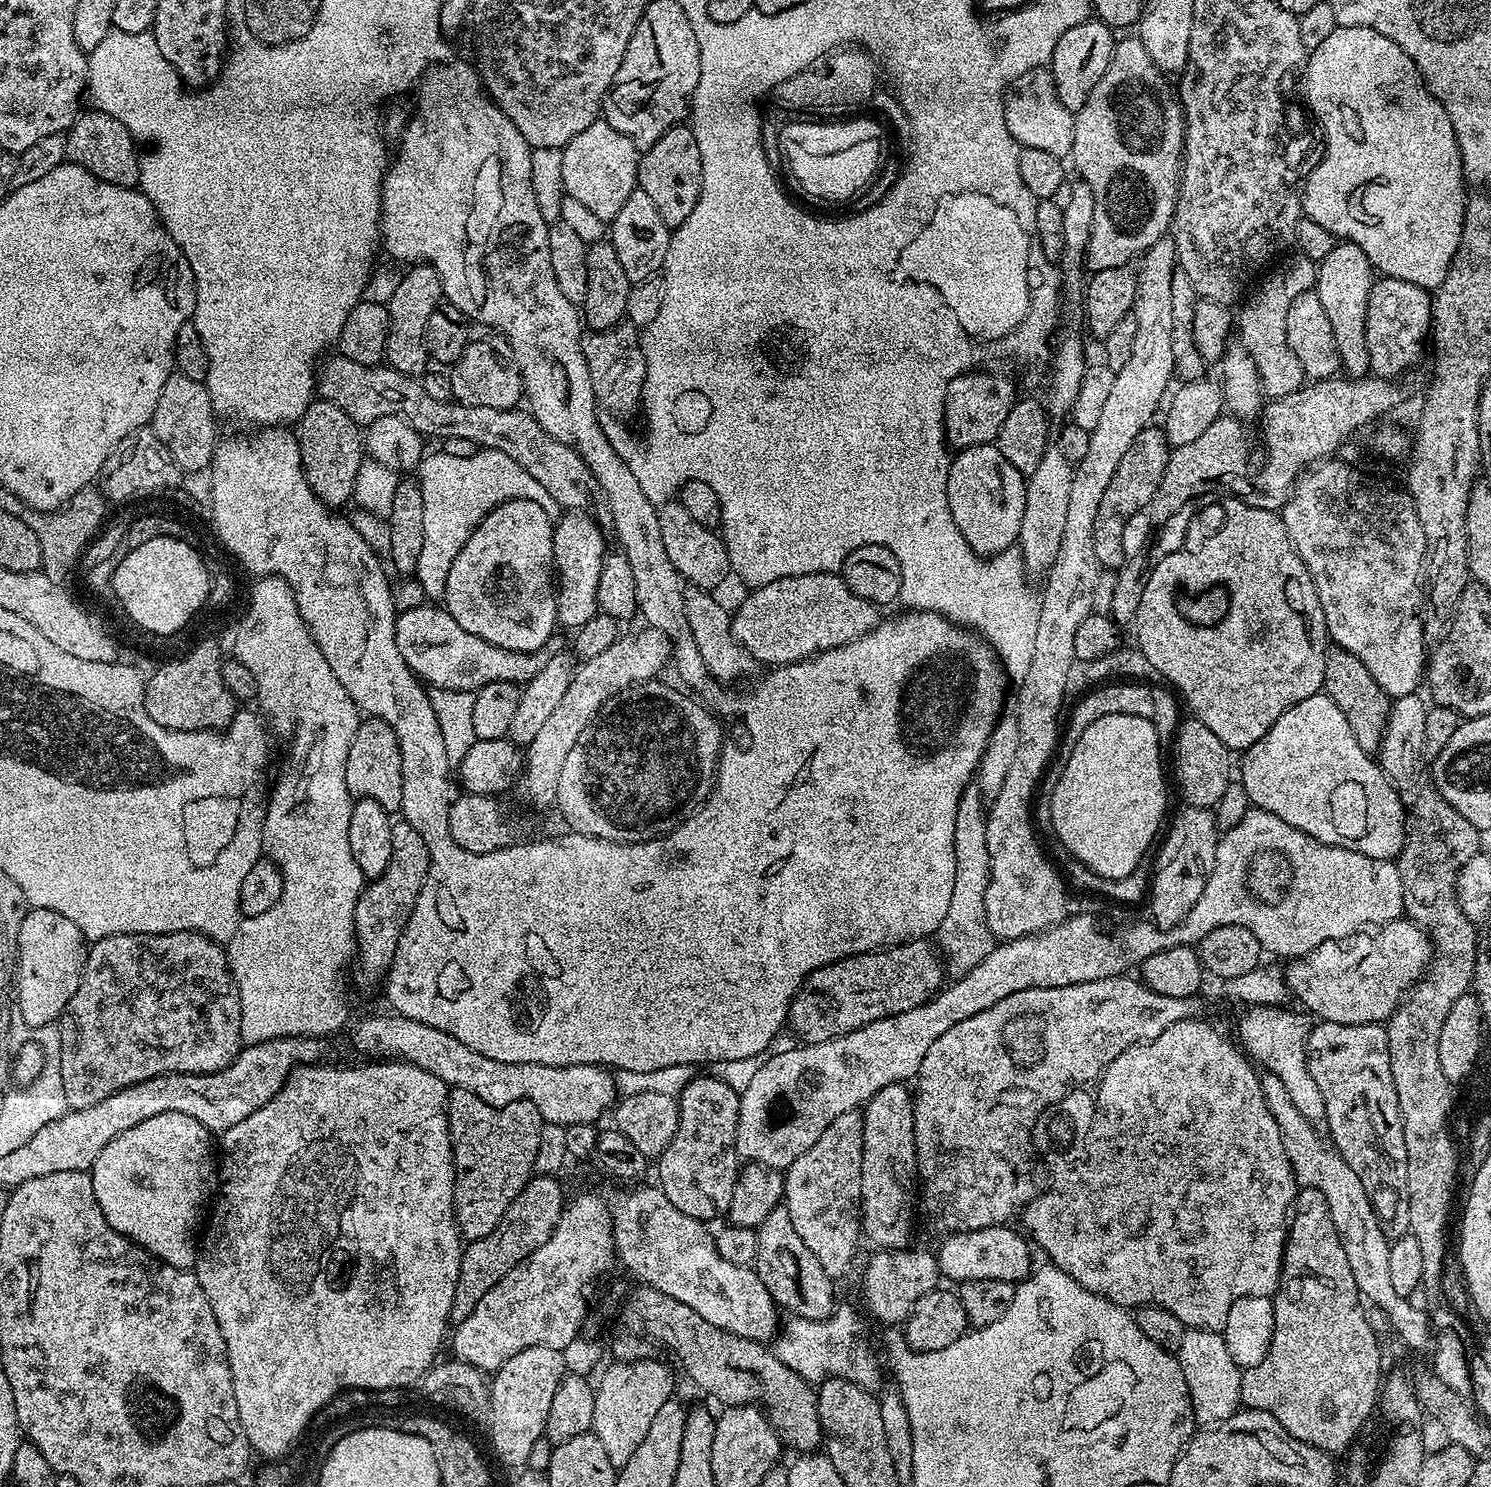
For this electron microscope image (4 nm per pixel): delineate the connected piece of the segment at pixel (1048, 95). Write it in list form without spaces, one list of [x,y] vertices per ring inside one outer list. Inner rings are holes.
[[[1047,67],[1032,68],[1014,78],[1004,94],[1004,106],[1010,113],[1008,126],[1014,130],[1017,141],[1034,142],[1035,147],[1061,158],[1071,153],[1074,146],[1074,114],[1058,102],[1054,78]],[[1032,111],[1040,112],[1040,117],[1032,116]]]

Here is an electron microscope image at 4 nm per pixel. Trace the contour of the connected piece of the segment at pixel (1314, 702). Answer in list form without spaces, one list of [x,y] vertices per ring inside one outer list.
[[[1314,695],[1298,702],[1290,710],[1286,710],[1286,714],[1282,714],[1282,718],[1278,718],[1278,722],[1274,722],[1274,726],[1270,726],[1270,730],[1266,730],[1266,734],[1261,740],[1251,744],[1249,748],[1243,749],[1241,756],[1244,757],[1238,760],[1238,783],[1245,787],[1251,807],[1261,808],[1270,814],[1278,814],[1278,818],[1282,818],[1282,822],[1290,822],[1290,826],[1294,826],[1294,830],[1302,830],[1302,834],[1323,844],[1354,850],[1358,854],[1366,854],[1366,858],[1395,861],[1399,857],[1400,851],[1406,843],[1406,804],[1400,801],[1401,793],[1396,785],[1385,776],[1379,763],[1366,750],[1362,750],[1362,746],[1358,746],[1354,734],[1350,734],[1350,726],[1346,723],[1346,717],[1342,714],[1342,710],[1338,710],[1338,706],[1334,706],[1334,702],[1328,696]]]

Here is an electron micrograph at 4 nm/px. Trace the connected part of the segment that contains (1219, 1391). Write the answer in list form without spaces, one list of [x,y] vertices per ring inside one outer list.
[[[1201,1328],[1187,1329],[1174,1355],[1185,1377],[1186,1388],[1190,1393],[1191,1410],[1197,1427],[1203,1429],[1216,1427],[1222,1421],[1228,1420],[1241,1405],[1243,1373],[1228,1354],[1221,1333],[1202,1331]]]

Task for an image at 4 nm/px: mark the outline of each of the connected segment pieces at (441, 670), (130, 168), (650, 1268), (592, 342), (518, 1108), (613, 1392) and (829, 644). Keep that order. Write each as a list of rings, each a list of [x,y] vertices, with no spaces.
[[[425,602],[418,610],[406,610],[396,618],[398,650],[402,658],[406,658],[406,666],[410,666],[425,685],[470,693],[495,680],[523,686],[543,667],[545,657],[540,652],[502,650],[478,638],[478,634],[462,630],[447,607],[439,607],[431,608],[431,603]]]
[[[95,110],[81,111],[64,136],[64,141],[67,159],[71,163],[82,165],[87,172],[94,174],[99,180],[123,188],[136,188],[139,185],[138,145],[126,130],[126,126],[118,122],[118,118],[110,118],[110,114]]]
[[[658,1186],[642,1188],[630,1194],[614,1192],[609,1194],[607,1201],[615,1228],[617,1259],[639,1279],[639,1283],[685,1303],[697,1311],[700,1318],[724,1332],[763,1344],[777,1335],[780,1328],[780,1310],[773,1296],[753,1267],[727,1262],[718,1254],[715,1237],[711,1231],[708,1232],[709,1227],[703,1221],[682,1214]]]
[[[621,322],[605,332],[589,331],[580,345],[586,354],[586,364],[590,366],[590,382],[594,386],[597,405],[605,413],[613,412],[616,418],[630,415],[635,408],[637,411],[644,399],[646,358],[642,354],[640,332],[636,325]]]
[[[453,1088],[449,1091],[448,1129],[450,1130],[450,1138],[452,1139],[452,1161],[456,1167],[456,1181],[454,1182],[454,1190],[452,1191],[452,1203],[454,1205],[456,1227],[460,1229],[460,1235],[465,1241],[471,1242],[486,1238],[486,1234],[490,1234],[490,1230],[494,1230],[494,1226],[498,1226],[498,1222],[502,1222],[502,1214],[506,1214],[510,1202],[514,1202],[514,1198],[518,1198],[520,1191],[528,1185],[528,1181],[534,1175],[534,1158],[538,1155],[538,1146],[540,1145],[544,1126],[544,1119],[538,1114],[538,1106],[534,1106],[534,1102],[515,1100],[514,1102],[510,1102],[510,1106],[495,1108],[486,1102],[482,1102],[482,1098],[478,1098],[478,1094],[470,1094],[470,1090]]]
[[[653,1358],[651,1360],[612,1362],[612,1365],[601,1374],[600,1384],[598,1380],[595,1385],[592,1431],[600,1439],[602,1446],[606,1446],[606,1454],[617,1470],[626,1462],[630,1462],[630,1454],[634,1454],[634,1450],[638,1450],[638,1442],[642,1442],[642,1438],[646,1438],[646,1430],[650,1430],[650,1421],[654,1419],[654,1414],[658,1414],[662,1402],[673,1399],[672,1372],[666,1365],[659,1364],[658,1360]]]
[[[815,572],[782,578],[778,582],[751,589],[747,594],[749,596],[741,602],[740,609],[731,613],[732,637],[736,643],[744,645],[745,650],[757,662],[761,665],[768,664],[764,666],[797,664],[799,660],[808,660],[820,652],[849,644],[872,631],[882,619],[881,613],[876,613],[879,612],[877,605],[858,598],[858,594],[854,594],[854,590],[846,586],[843,575],[834,572]]]

